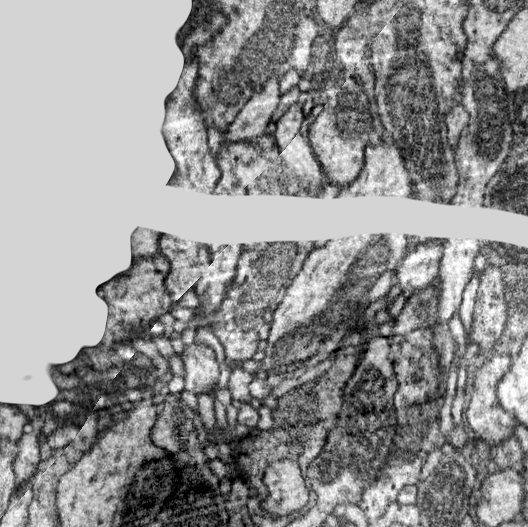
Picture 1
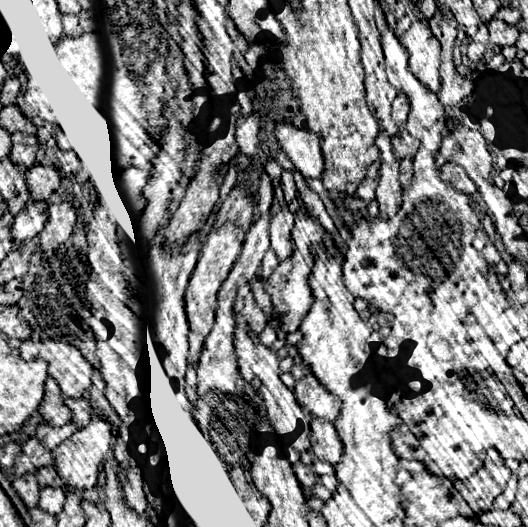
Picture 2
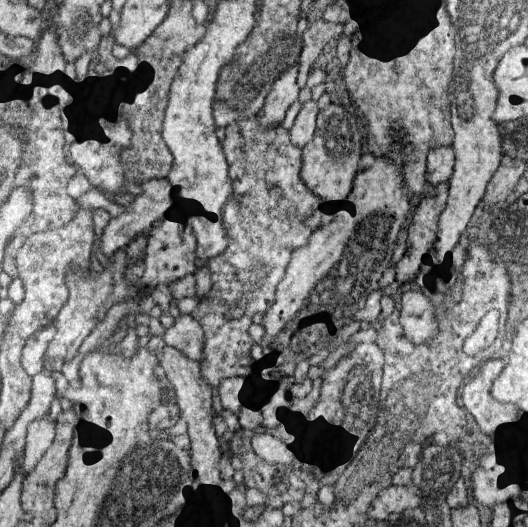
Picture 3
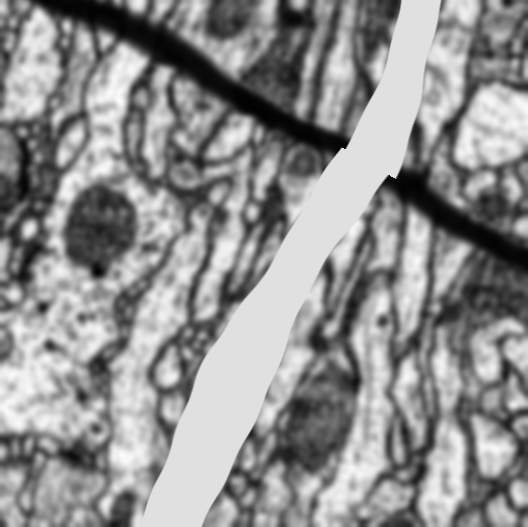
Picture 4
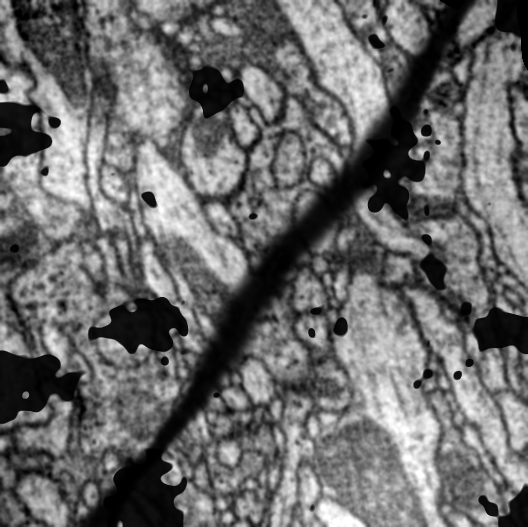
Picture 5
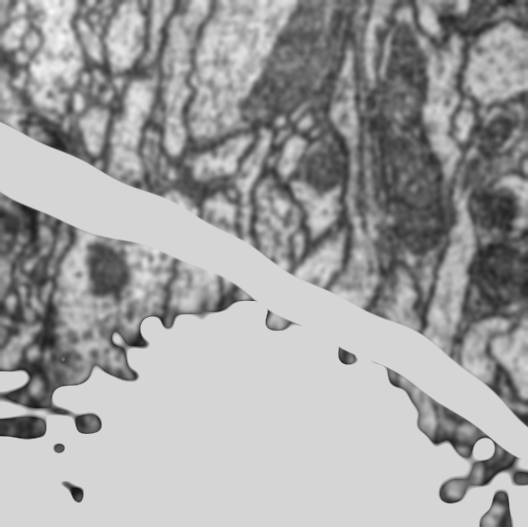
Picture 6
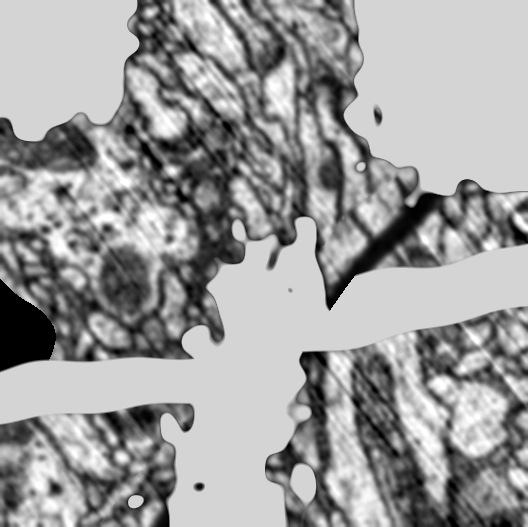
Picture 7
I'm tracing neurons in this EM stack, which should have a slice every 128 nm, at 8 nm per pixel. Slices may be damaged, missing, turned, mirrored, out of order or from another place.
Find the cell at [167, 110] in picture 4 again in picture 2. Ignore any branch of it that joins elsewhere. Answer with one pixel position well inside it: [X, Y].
[389, 188]

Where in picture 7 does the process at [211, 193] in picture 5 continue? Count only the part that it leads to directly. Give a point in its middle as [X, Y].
[321, 172]

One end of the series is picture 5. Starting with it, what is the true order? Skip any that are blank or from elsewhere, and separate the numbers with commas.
5, 3, 1, 6, 4, 2, 7

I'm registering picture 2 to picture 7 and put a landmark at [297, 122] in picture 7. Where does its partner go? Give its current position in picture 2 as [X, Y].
[205, 371]

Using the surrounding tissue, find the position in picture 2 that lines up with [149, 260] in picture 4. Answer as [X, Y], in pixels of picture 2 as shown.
[368, 272]

